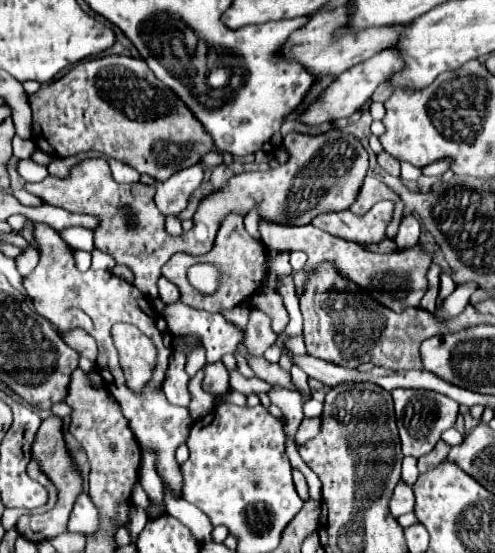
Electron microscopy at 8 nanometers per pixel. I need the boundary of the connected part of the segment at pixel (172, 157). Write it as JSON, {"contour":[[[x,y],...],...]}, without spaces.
{"contour":[[[103,55],[93,61],[79,63],[65,77],[41,85],[41,89],[27,97],[33,111],[33,141],[39,151],[51,157],[67,157],[79,151],[97,151],[119,159],[139,173],[151,175],[157,181],[169,179],[173,173],[197,165],[207,153],[219,151],[213,137],[205,131],[191,109],[163,85],[141,57]]]}

